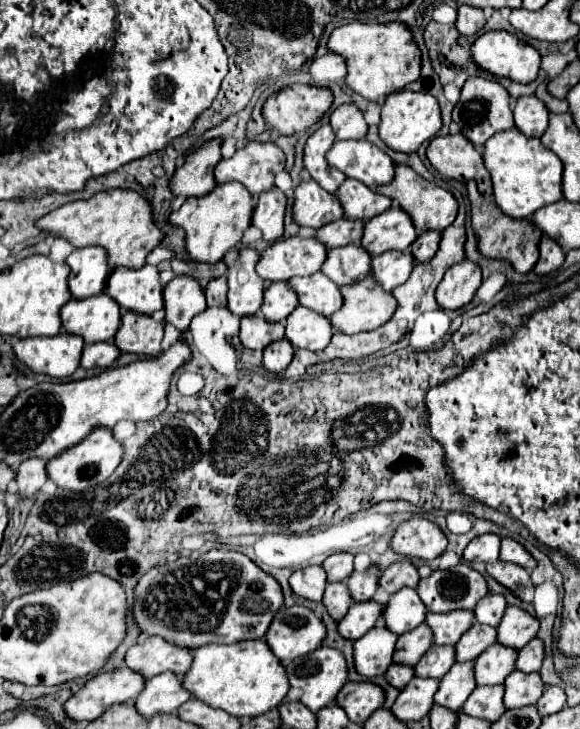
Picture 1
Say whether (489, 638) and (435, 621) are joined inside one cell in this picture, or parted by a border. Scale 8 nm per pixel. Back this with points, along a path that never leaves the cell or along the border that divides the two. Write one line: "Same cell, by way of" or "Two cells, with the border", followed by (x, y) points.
Two cells, with the border (454, 646), (459, 642), (459, 639), (463, 636), (463, 633), (466, 633), (471, 628), (471, 625), (474, 622)

